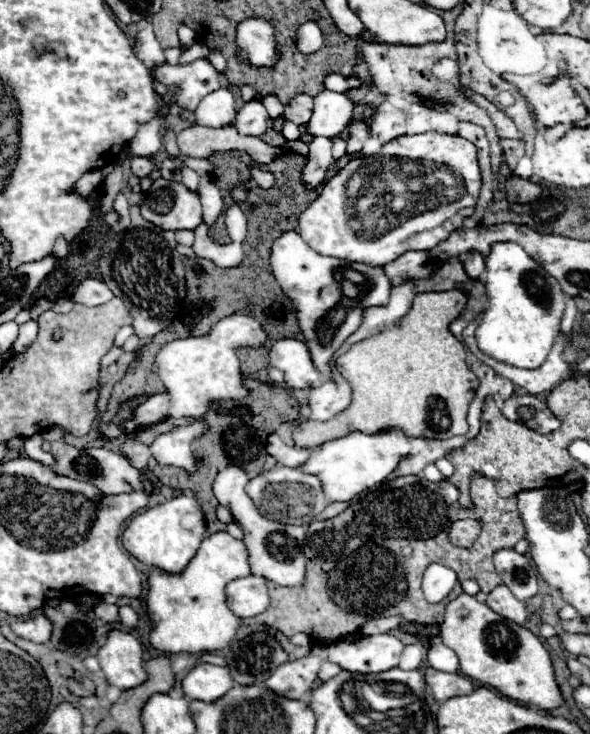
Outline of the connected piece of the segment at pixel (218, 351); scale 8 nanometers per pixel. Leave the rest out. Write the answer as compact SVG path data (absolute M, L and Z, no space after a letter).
M232 314L220 320L206 336L174 340L162 346L156 362L158 374L170 394L170 416L202 416L212 400L246 396L248 390L242 386L244 376L240 374L240 364L234 350L240 346L262 346L264 342L266 332L254 316Z

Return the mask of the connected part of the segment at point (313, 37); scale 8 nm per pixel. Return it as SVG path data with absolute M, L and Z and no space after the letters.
M306 22L296 30L296 48L302 54L314 54L322 46L322 32L316 22Z

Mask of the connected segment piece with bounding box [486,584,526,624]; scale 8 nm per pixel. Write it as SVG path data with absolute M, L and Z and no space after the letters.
M504 584L496 586L496 588L488 594L486 604L488 604L494 612L502 614L506 620L512 620L512 622L518 622L518 624L524 624L524 622L526 622L526 608L524 608L524 604L522 604L520 600L516 600L516 598L512 596L512 592L510 592Z

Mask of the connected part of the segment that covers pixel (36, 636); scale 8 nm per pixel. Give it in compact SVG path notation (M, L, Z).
M38 614L30 620L20 620L20 622L14 622L12 624L12 632L20 638L26 638L26 640L32 640L32 642L38 642L38 644L44 644L50 640L50 634L52 634L52 626L50 626L50 620L44 616L44 614Z

